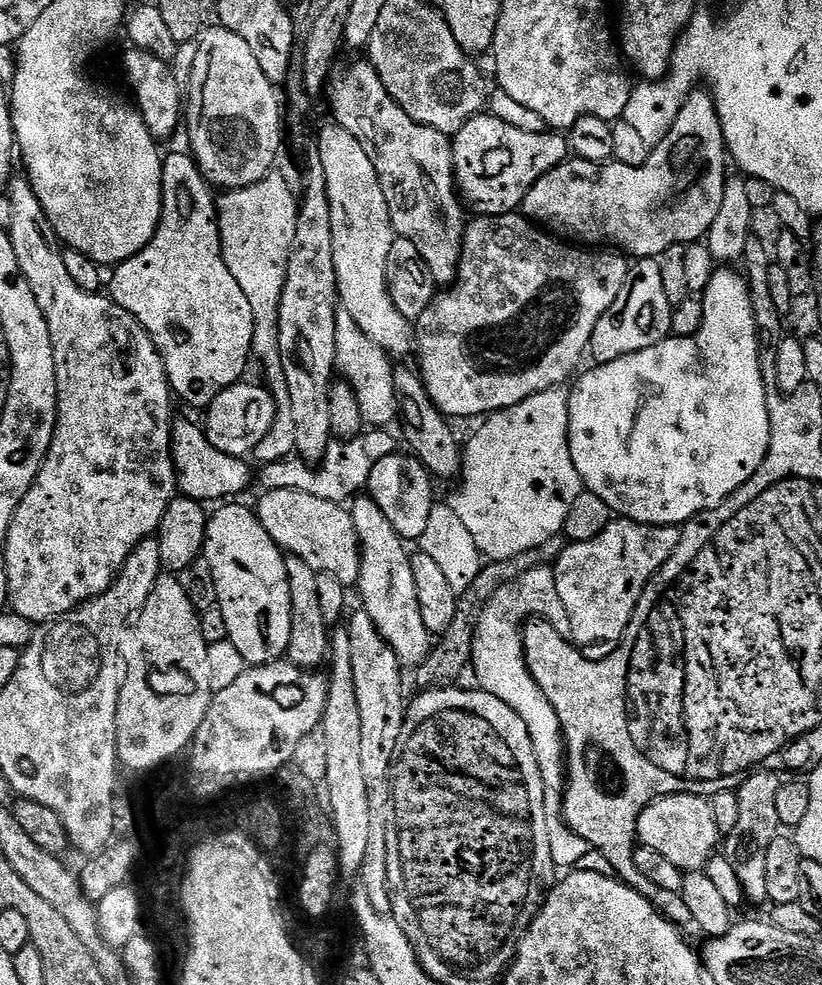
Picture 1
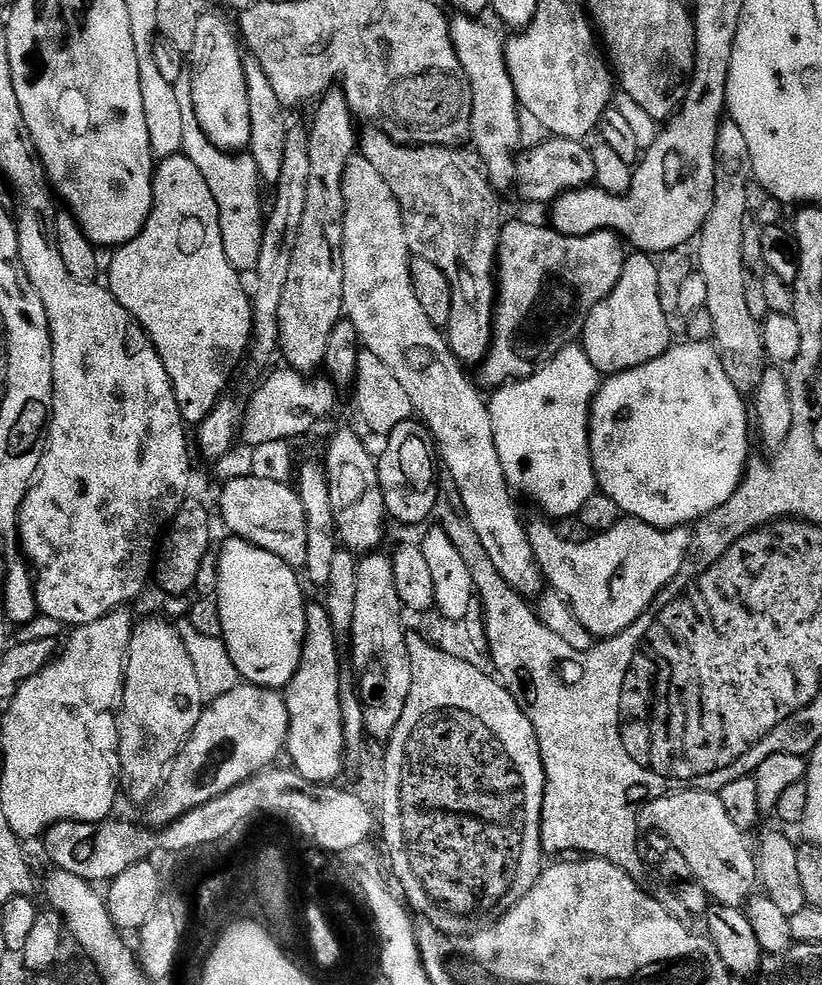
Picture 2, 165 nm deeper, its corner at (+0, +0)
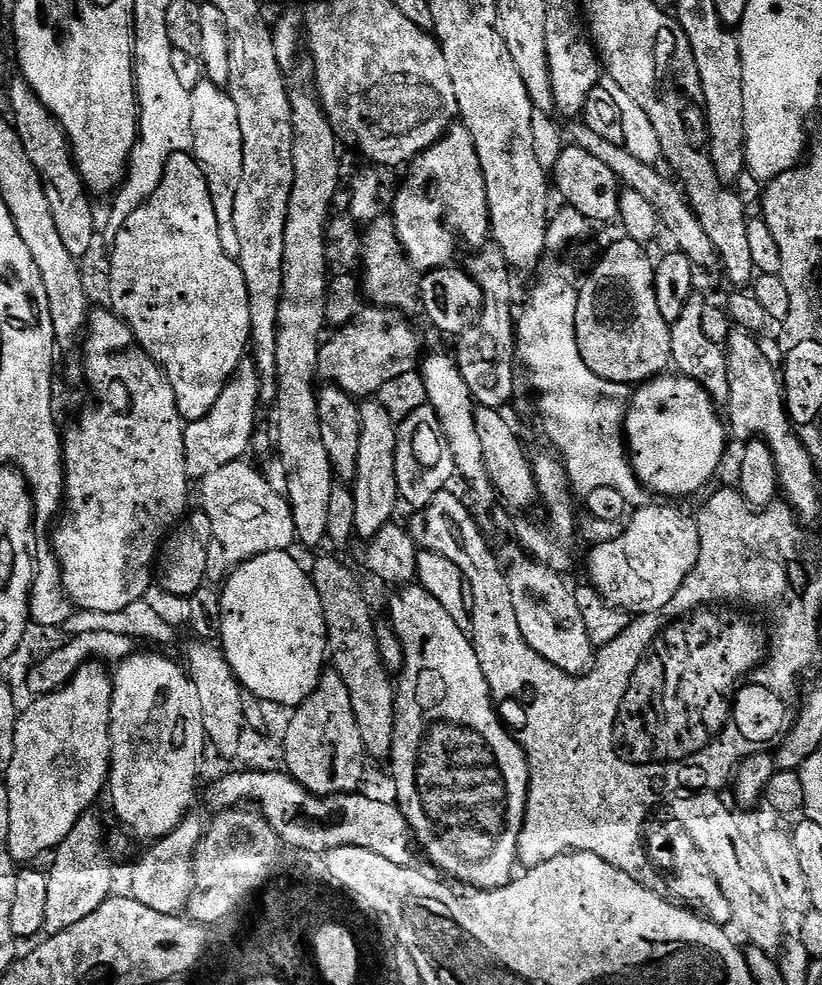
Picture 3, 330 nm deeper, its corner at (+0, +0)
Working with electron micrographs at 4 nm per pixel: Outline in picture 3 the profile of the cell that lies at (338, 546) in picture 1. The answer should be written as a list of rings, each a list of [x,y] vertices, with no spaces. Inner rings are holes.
[[[241,458],[226,466],[221,466],[218,470],[214,470],[214,474],[206,474],[198,484],[200,488],[199,511],[204,512],[206,518],[210,518],[213,541],[223,541],[227,552],[225,562],[228,566],[242,564],[245,560],[253,560],[256,556],[261,556],[263,552],[283,552],[291,549],[293,547],[291,544],[297,543],[292,507],[281,493],[272,489],[263,471],[259,467],[251,468],[246,461],[247,459]]]

